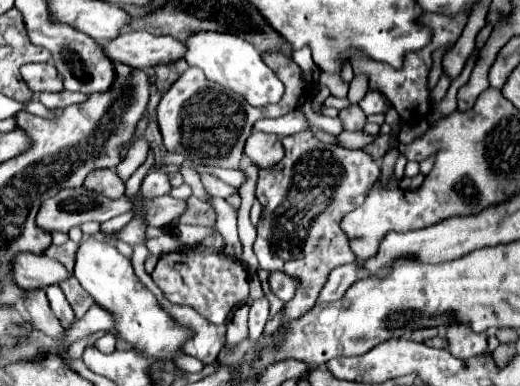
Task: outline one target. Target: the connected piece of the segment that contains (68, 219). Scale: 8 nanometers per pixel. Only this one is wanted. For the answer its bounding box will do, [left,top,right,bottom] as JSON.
[35,187,133,233]

